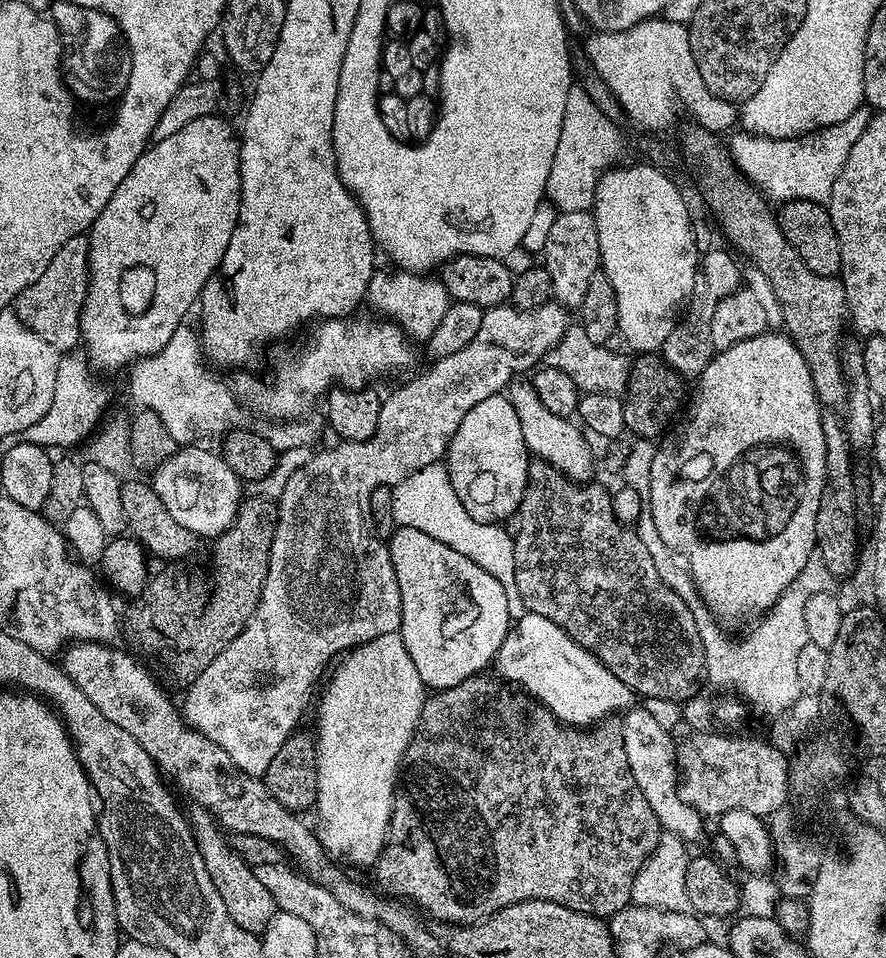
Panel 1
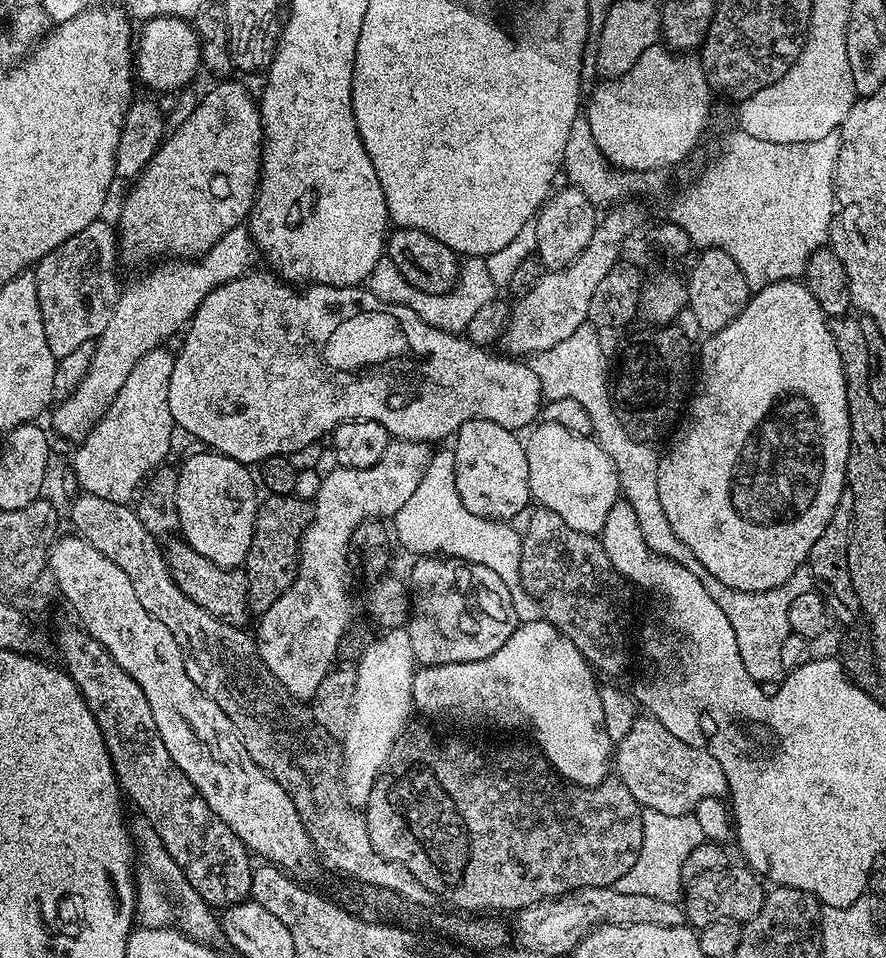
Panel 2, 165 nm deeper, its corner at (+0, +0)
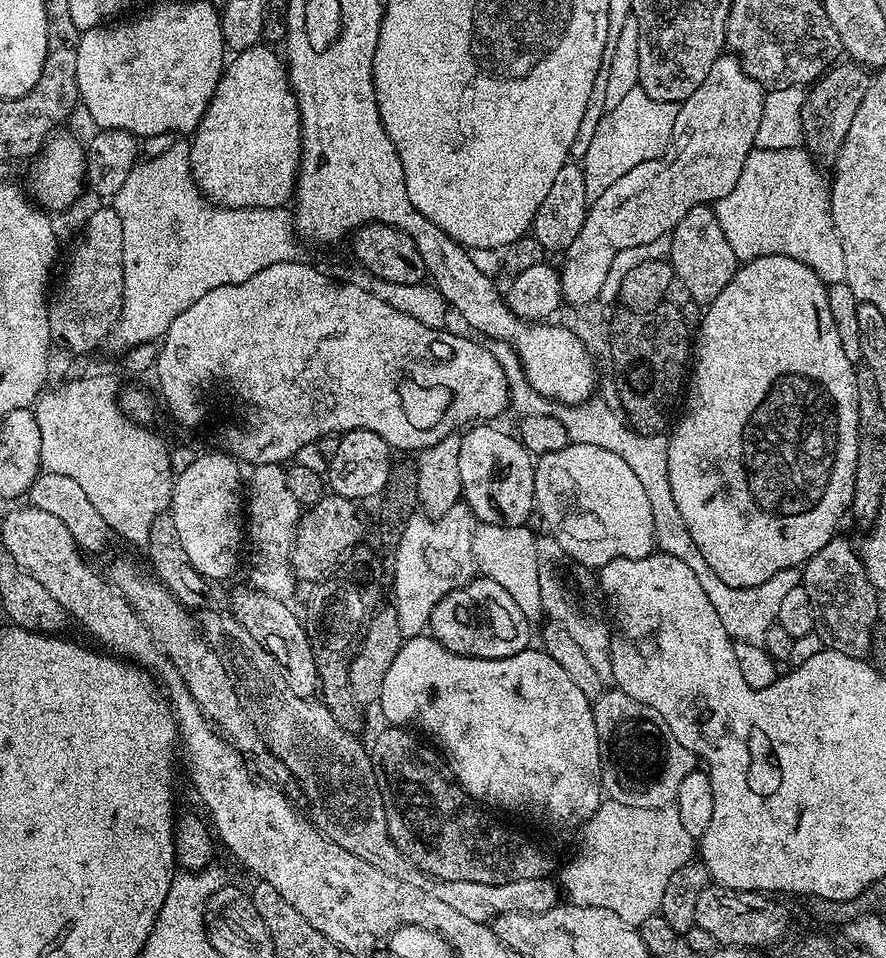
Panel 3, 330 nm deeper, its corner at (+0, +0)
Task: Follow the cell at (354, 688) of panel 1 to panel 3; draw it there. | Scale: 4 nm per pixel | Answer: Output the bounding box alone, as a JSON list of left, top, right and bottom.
[392,502,476,639]

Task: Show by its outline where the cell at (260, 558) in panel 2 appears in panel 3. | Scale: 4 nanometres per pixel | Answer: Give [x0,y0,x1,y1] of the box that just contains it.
[292,494,364,582]

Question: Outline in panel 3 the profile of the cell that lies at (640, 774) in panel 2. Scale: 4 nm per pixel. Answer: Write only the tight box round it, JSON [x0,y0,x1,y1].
[592,686,698,808]

